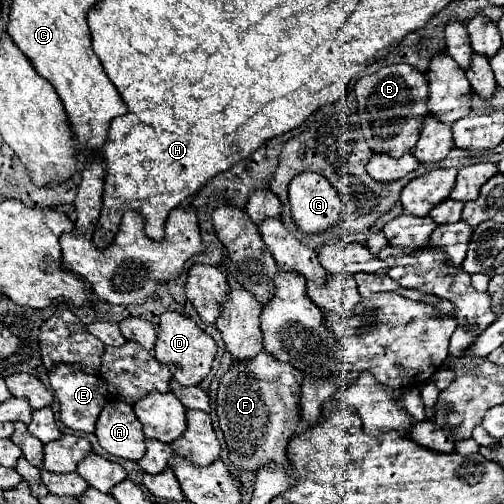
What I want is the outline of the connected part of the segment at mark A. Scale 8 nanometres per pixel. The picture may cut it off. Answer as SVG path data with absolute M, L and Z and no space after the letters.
M113 400L99 414L95 436L99 444L113 456L125 460L141 460L145 456L145 436L133 406Z

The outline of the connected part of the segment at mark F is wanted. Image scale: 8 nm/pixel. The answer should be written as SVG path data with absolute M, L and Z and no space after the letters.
M267 350L255 358L235 360L223 374L217 392L217 416L229 448L229 460L241 470L257 470L267 460L287 462L289 440L299 432L299 392L303 374L275 360Z

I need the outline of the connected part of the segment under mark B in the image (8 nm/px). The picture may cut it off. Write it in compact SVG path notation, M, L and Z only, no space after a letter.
M385 64L375 74L363 76L355 84L357 110L365 140L373 152L387 152L395 158L409 152L419 140L421 118L427 112L427 78L409 64Z

